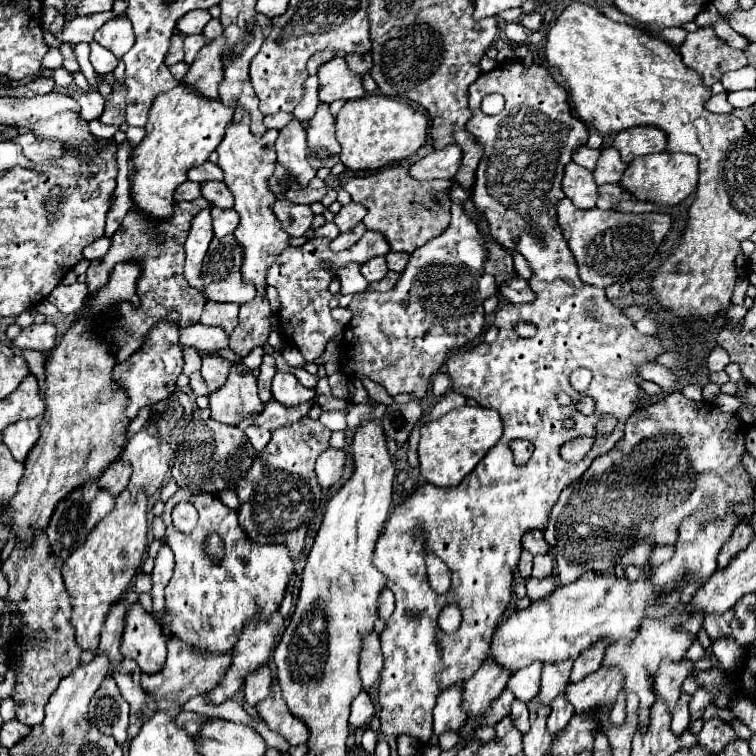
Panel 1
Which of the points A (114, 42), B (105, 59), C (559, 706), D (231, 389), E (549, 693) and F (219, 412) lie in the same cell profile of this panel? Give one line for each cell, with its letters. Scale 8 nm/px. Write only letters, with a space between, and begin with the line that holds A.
A
B
C
D F
E

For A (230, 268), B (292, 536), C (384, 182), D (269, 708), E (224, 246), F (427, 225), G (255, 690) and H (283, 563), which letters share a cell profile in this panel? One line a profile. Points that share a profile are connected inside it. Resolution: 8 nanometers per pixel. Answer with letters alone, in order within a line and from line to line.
A E
B
C F
D
G
H

